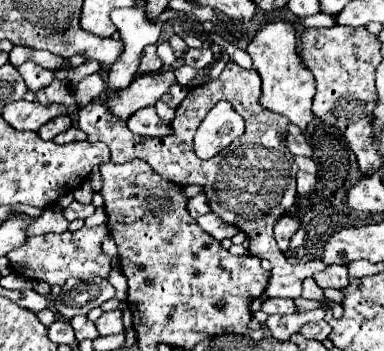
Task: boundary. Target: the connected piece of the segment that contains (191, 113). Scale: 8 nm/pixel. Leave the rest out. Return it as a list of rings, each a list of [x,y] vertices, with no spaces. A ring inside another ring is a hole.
[[[229,62],[219,78],[209,80],[203,86],[191,88],[181,106],[177,108],[177,118],[173,124],[173,134],[165,138],[135,138],[127,124],[117,120],[105,104],[91,102],[77,112],[77,126],[87,134],[89,142],[105,142],[111,150],[111,162],[129,162],[133,158],[145,160],[159,176],[175,184],[199,184],[205,188],[209,196],[209,204],[213,212],[223,218],[227,224],[235,224],[239,230],[251,238],[249,254],[257,258],[265,258],[273,264],[273,276],[267,284],[267,296],[281,296],[281,298],[299,298],[301,296],[301,282],[313,276],[327,265],[320,259],[307,262],[289,264],[283,252],[277,248],[273,240],[273,226],[281,218],[283,210],[291,208],[295,202],[295,174],[297,164],[293,154],[285,148],[285,128],[287,120],[265,110],[259,104],[261,96],[261,80],[255,68],[245,70],[233,62]],[[229,100],[245,120],[245,134],[231,142],[229,148],[213,156],[211,160],[199,160],[193,152],[193,136],[207,112],[219,102]]]

